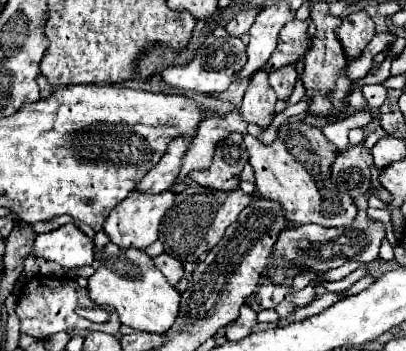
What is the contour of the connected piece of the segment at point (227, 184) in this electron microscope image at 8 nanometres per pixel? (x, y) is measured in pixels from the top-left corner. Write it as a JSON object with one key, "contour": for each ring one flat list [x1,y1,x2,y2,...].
{"contour":[[231,134,229,138,225,138,225,142,221,142,221,146,217,146,217,154,215,154,209,170,191,174,189,178,211,190,221,190,221,192,237,190,239,182,241,182,239,174,247,162,247,158,249,158,249,154,245,150,243,136]]}

